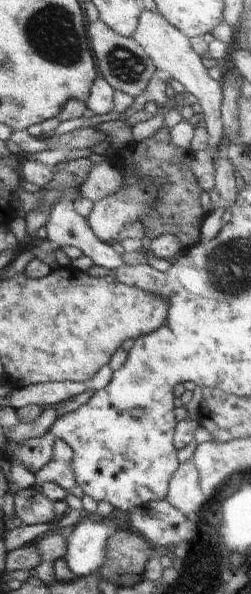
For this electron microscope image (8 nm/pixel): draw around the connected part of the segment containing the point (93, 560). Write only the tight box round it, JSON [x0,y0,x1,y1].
[66,518,116,578]

